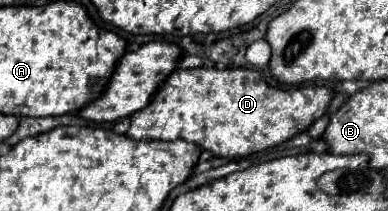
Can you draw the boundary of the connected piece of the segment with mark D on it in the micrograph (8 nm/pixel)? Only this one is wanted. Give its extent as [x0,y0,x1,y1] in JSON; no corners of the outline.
[126,67,332,159]

